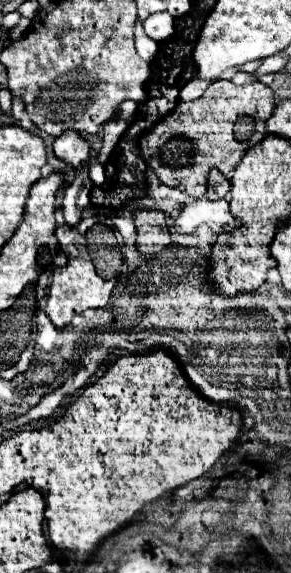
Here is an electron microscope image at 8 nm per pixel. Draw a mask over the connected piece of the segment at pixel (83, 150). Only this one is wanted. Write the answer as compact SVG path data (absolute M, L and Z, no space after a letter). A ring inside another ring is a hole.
M62 132L62 136L58 136L54 140L54 154L72 164L78 170L86 170L86 164L90 160L90 144L86 138L82 138L82 134L78 132Z

